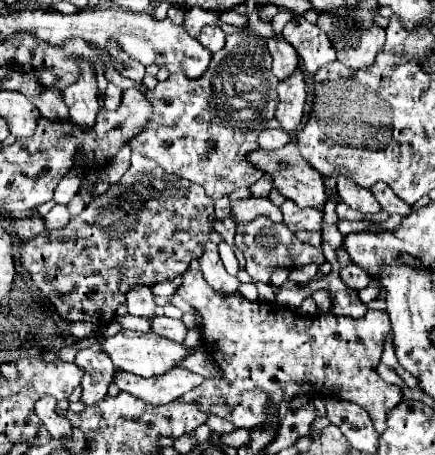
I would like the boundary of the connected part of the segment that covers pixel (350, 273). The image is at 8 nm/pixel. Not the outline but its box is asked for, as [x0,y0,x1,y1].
[341,265,371,291]

